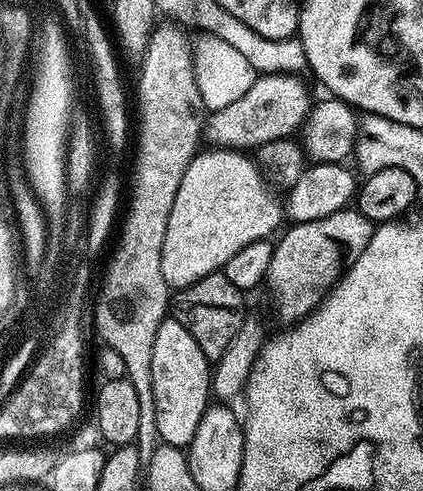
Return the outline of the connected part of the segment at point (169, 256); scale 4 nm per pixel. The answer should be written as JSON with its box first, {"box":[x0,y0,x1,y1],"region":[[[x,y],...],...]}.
{"box":[160,149,283,289],"region":[[[238,149],[209,150],[199,150],[188,165],[180,189],[176,189],[172,213],[168,213],[160,273],[164,273],[164,281],[171,289],[187,287],[221,272],[244,245],[270,239],[273,231],[283,226],[283,200],[269,191],[257,162]]]}

